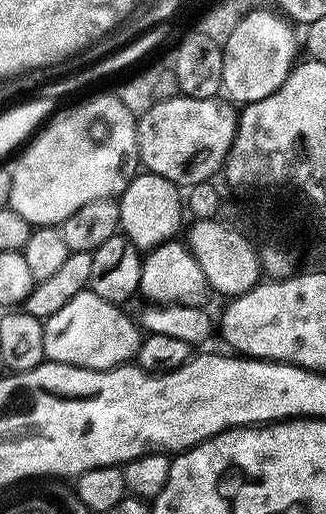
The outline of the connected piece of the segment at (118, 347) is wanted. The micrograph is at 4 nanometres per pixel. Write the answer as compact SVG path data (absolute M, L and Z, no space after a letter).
M90 288L73 296L61 312L53 312L43 322L44 359L86 370L113 370L130 363L138 355L141 330L133 318L119 310L116 303L101 300Z

